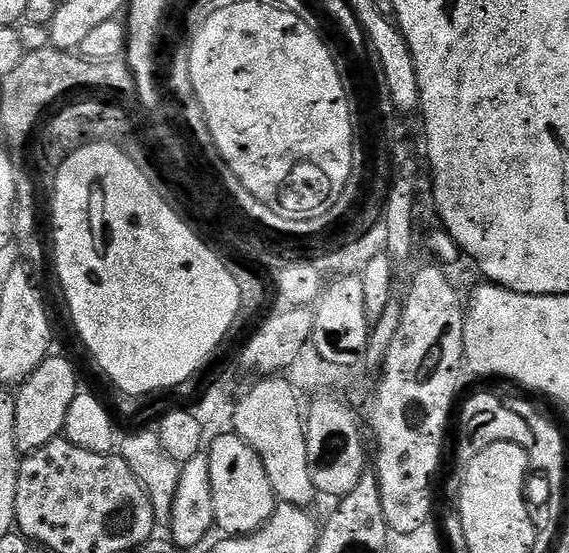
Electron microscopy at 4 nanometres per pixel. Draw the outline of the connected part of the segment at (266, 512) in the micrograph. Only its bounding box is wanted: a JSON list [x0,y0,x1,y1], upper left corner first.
[206,432,276,535]

